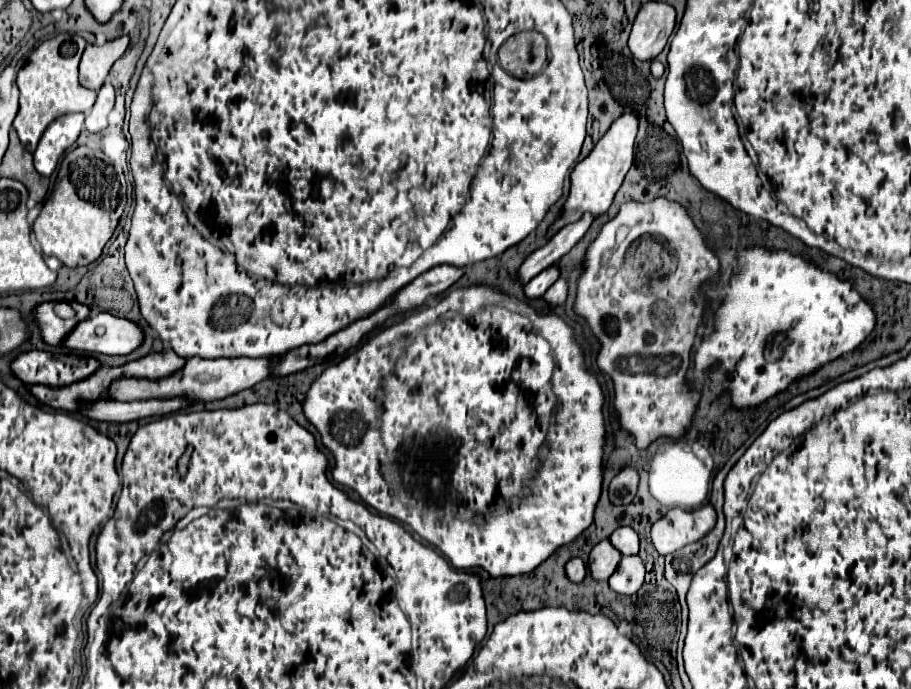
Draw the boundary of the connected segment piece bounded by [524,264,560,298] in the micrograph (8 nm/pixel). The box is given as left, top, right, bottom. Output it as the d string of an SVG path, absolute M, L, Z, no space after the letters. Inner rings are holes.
M552 264L548 266L544 272L540 272L538 276L534 276L526 286L524 286L524 292L528 298L540 298L560 276L560 268L558 264Z

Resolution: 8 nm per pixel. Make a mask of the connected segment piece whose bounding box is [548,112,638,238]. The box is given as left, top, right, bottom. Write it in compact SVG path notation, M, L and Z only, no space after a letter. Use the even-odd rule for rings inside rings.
M624 112L620 118L616 118L612 122L612 126L608 128L608 132L598 140L598 144L594 146L594 150L588 154L588 158L584 158L572 172L572 188L570 188L570 196L564 204L564 210L562 210L562 216L556 218L556 222L550 226L550 232L548 232L548 238L552 234L558 232L558 228L570 224L570 222L576 222L580 220L580 216L584 212L592 212L592 214L604 214L612 200L614 200L614 194L618 192L626 172L630 170L632 166L632 160L634 160L634 138L636 138L636 132L638 132L638 116L634 112Z

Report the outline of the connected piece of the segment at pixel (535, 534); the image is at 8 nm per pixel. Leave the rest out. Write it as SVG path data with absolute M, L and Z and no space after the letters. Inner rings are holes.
M492 286L458 288L458 290L450 292L448 296L440 300L434 307L416 310L406 316L400 324L394 324L394 326L390 326L390 328L386 328L386 330L370 336L360 348L356 348L354 352L350 352L344 360L340 360L334 366L328 366L312 382L308 394L306 394L304 402L302 402L302 410L304 410L306 420L312 426L316 426L316 430L320 434L320 442L334 456L334 468L330 472L332 472L332 478L338 484L342 484L344 488L350 488L350 490L358 492L360 498L368 506L376 508L380 514L392 516L394 520L410 526L422 540L426 540L432 546L436 546L450 560L450 564L454 568L458 568L458 570L482 568L492 578L498 578L498 576L516 576L516 574L530 574L548 556L552 556L560 546L566 546L572 540L576 540L592 524L592 520L594 520L594 508L596 508L596 504L600 500L600 492L602 492L602 460L604 460L604 444L606 444L606 426L604 426L602 408L604 408L604 392L602 392L602 386L600 386L596 374L590 374L586 370L584 352L578 346L578 342L574 340L572 328L558 314L554 314L554 312L538 314L526 302L518 300L516 296L508 296L508 294L504 294L504 292L500 292L498 288L492 288ZM454 312L460 312L460 314L472 314L472 312L476 312L476 314L472 314L472 316L452 316L452 320L440 320L442 324L432 324L432 322L436 322L441 317L448 316L448 318L451 318L451 314L454 314ZM402 348L404 348L404 356L400 356L400 360L396 360L396 364L392 368L392 358L394 358L392 354L400 354ZM458 410L462 412L460 416L466 416L466 428L462 428L462 434L458 432L458 434L452 436L452 432L448 432L448 428L454 428L456 424L450 424L448 418L452 418L452 412L458 414ZM393 460L400 460L400 478L406 482L406 488L412 490L414 496L416 496L416 500L422 504L420 510L394 508L394 500L392 500L393 492L390 486L387 486L380 471L380 467L386 467ZM526 486L530 486L530 496L526 500L520 500L520 504L516 506L518 500L514 500L514 498L521 498Z

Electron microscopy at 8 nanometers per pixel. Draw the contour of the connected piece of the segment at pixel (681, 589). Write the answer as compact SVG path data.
M712 490L710 494L710 502L716 508L718 514L718 522L716 526L698 542L688 544L672 554L666 556L666 578L668 582L676 588L678 592L678 600L680 604L684 604L688 586L692 582L692 576L714 558L722 532L724 532L724 514L722 514L722 492L720 490Z

